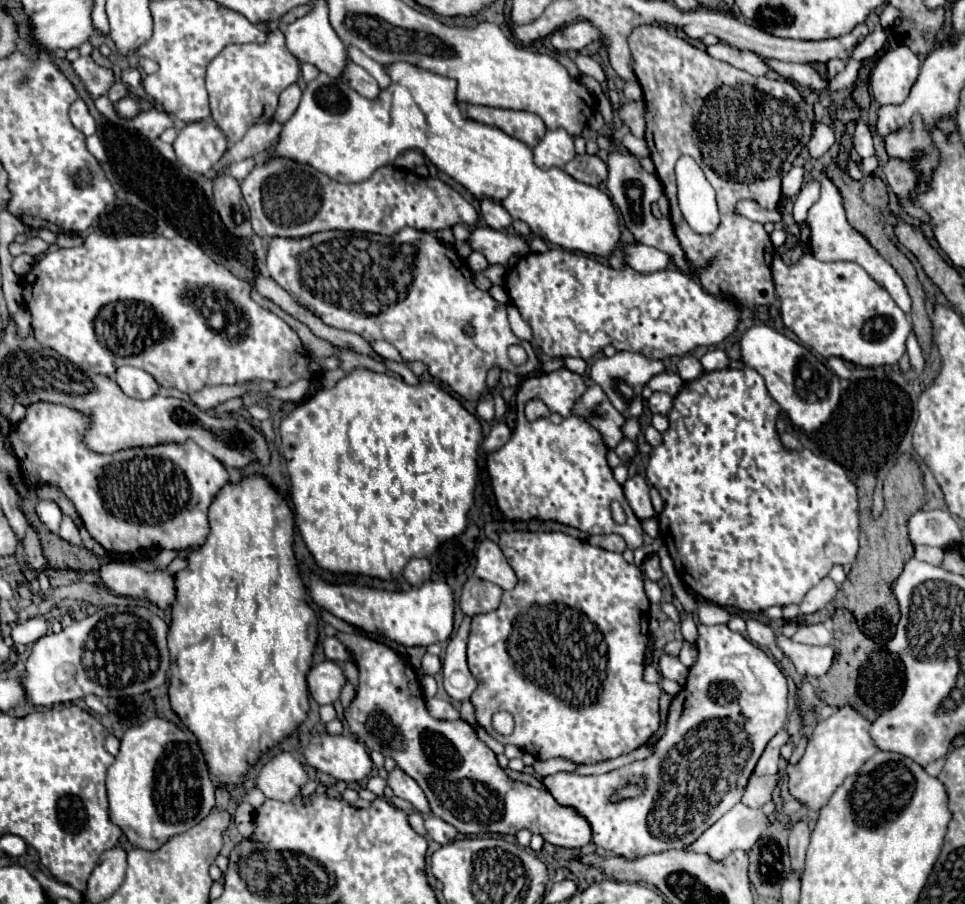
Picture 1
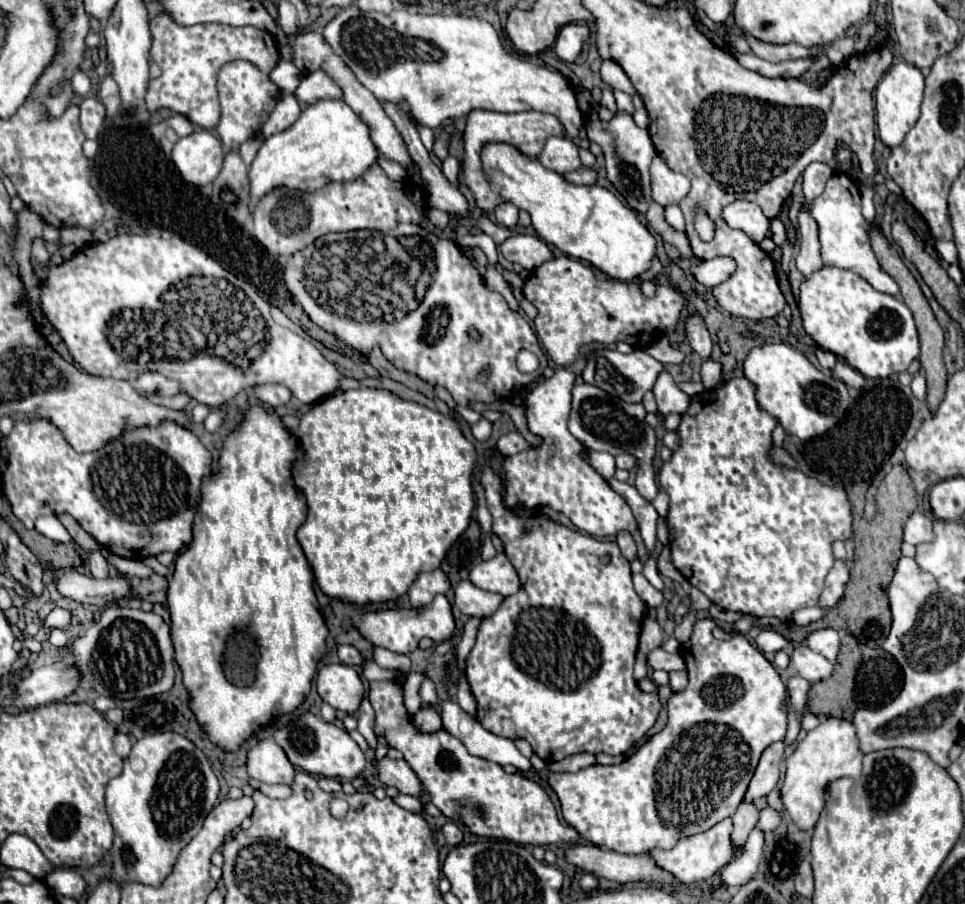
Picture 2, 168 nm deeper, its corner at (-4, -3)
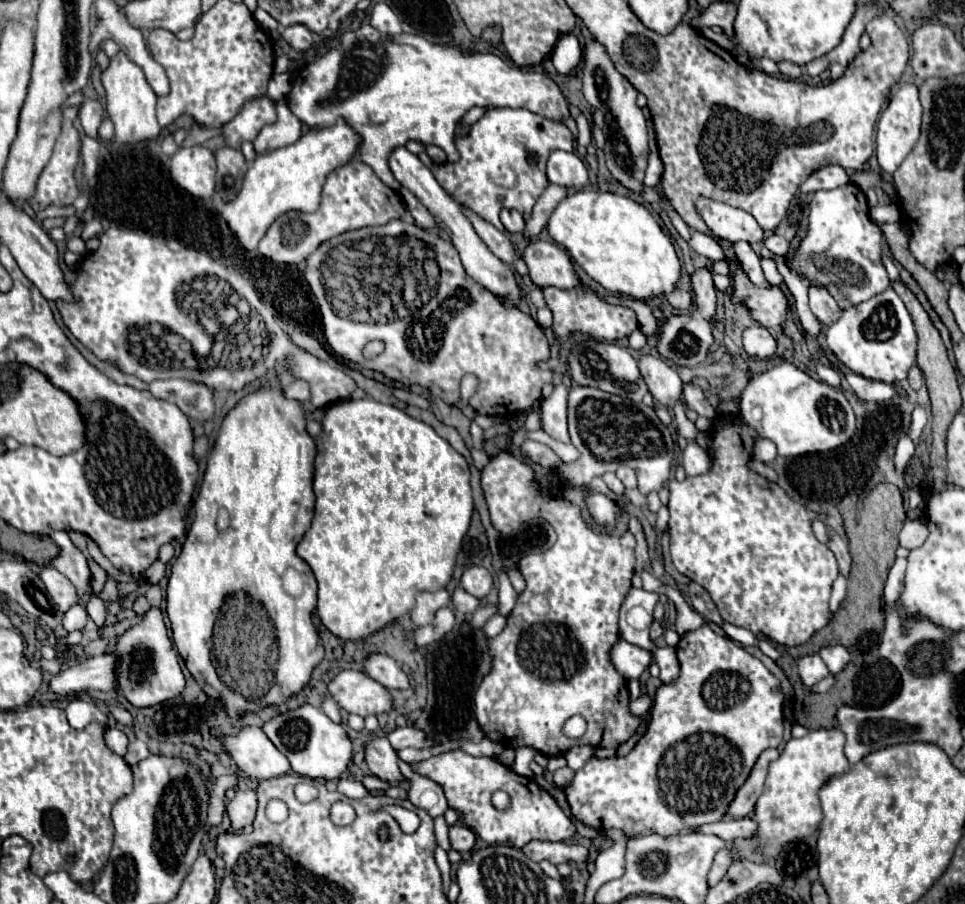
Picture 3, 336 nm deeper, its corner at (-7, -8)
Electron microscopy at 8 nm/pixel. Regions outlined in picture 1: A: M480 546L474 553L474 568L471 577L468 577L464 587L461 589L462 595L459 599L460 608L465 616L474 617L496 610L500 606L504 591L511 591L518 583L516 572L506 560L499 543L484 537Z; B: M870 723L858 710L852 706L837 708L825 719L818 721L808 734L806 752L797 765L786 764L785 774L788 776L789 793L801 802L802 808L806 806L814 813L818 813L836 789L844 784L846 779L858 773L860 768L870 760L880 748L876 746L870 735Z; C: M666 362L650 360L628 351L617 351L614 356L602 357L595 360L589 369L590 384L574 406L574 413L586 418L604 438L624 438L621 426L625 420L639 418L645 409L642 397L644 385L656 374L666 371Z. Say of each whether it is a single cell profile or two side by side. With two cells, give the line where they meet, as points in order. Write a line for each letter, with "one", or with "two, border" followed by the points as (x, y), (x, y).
A: two, border (473, 573), (482, 579), (492, 581), (504, 590)
B: one
C: two, border (590, 382), (596, 383), (601, 388), (611, 405), (625, 419)

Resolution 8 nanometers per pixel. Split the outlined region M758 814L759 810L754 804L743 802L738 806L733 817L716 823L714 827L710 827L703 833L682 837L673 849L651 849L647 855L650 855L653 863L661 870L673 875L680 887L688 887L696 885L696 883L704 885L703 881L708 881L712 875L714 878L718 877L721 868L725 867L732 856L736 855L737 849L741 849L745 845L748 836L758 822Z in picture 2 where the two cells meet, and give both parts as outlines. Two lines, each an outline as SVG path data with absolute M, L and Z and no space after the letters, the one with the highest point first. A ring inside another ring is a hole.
M743 802L738 806L738 809L733 815L733 831L730 836L730 841L734 849L741 849L745 845L748 836L755 828L758 822L759 810L757 807L748 802Z
M726 818L703 833L682 837L673 849L651 849L647 852L647 855L650 855L653 863L661 870L673 875L673 878L679 882L680 887L688 887L696 885L696 883L704 885L703 881L708 881L712 875L714 875L714 878L718 877L721 868L725 867L732 856L736 855L737 849L733 848L730 841L732 831L732 818Z

